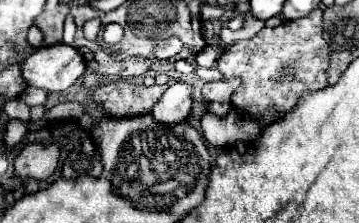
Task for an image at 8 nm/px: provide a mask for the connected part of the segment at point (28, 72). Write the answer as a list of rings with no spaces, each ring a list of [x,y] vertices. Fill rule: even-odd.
[[[66,43],[42,47],[22,63],[22,77],[26,83],[46,89],[48,93],[66,91],[84,71],[86,61],[82,53]]]

